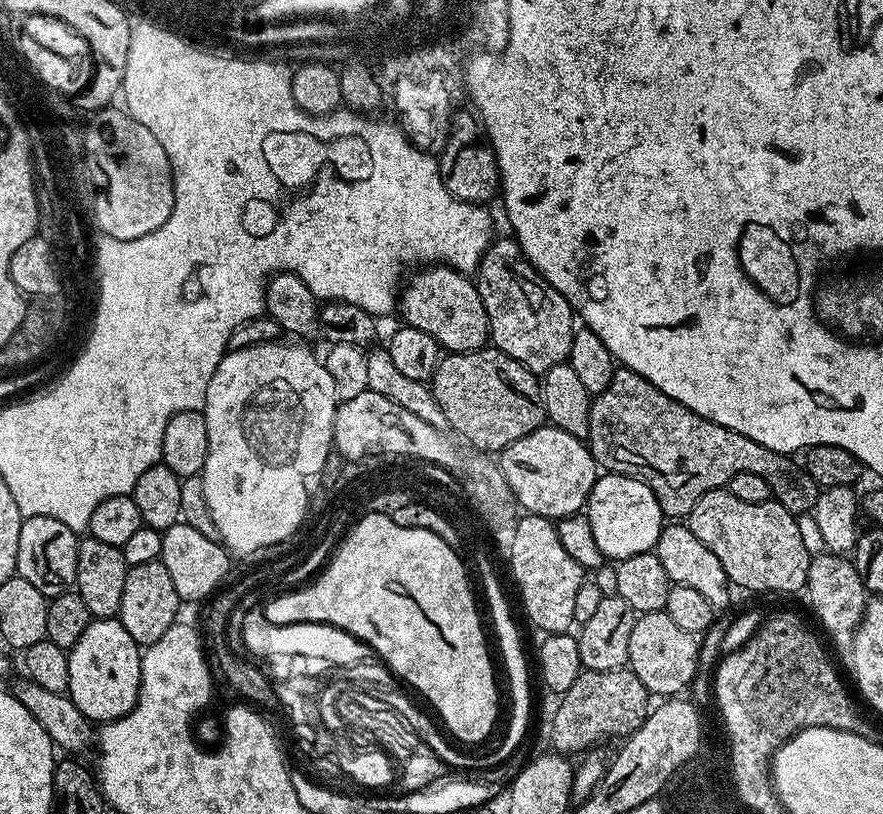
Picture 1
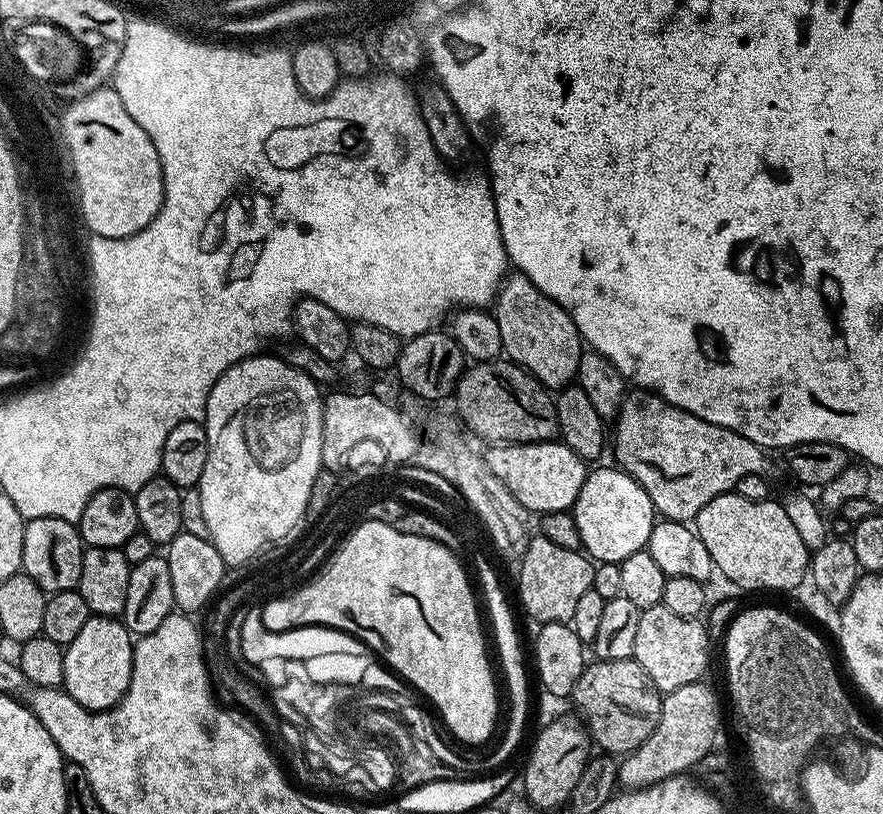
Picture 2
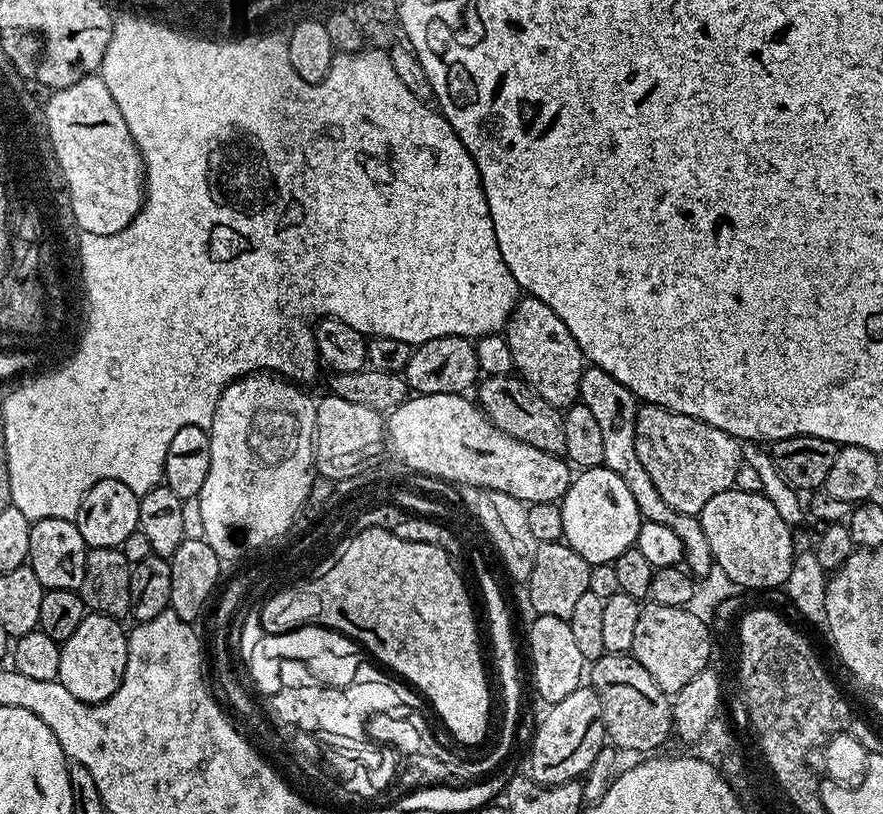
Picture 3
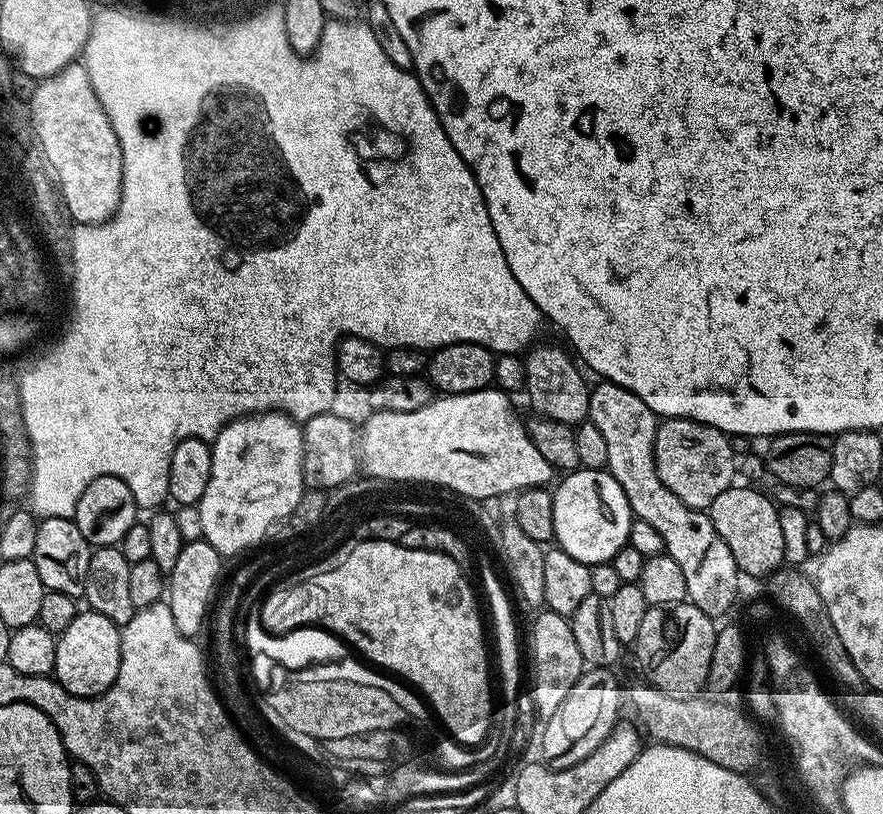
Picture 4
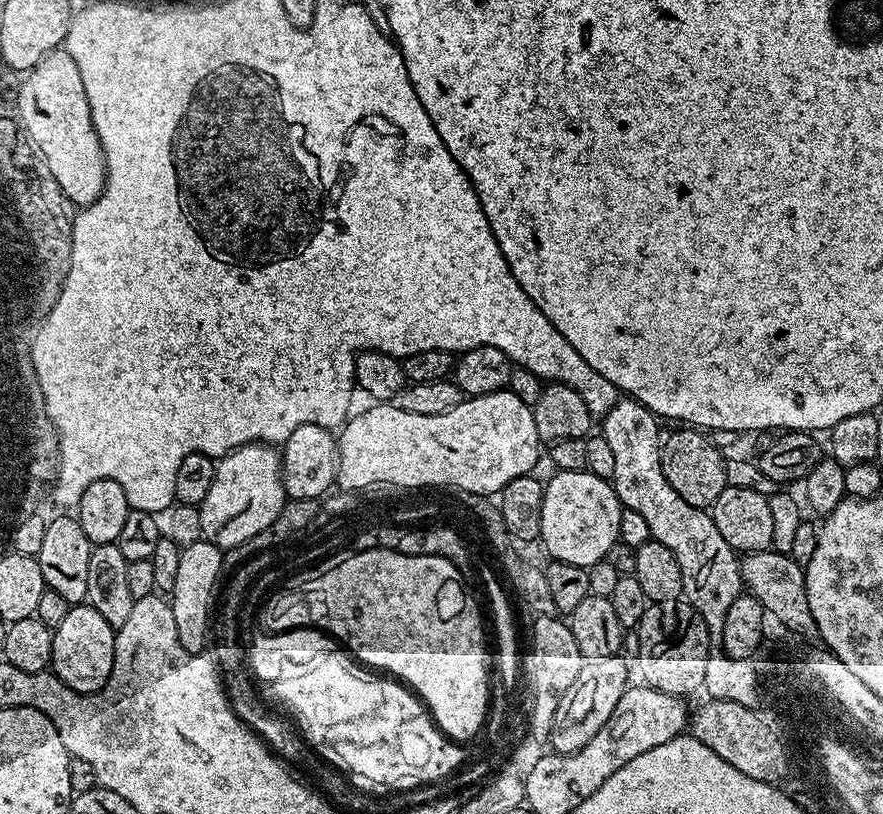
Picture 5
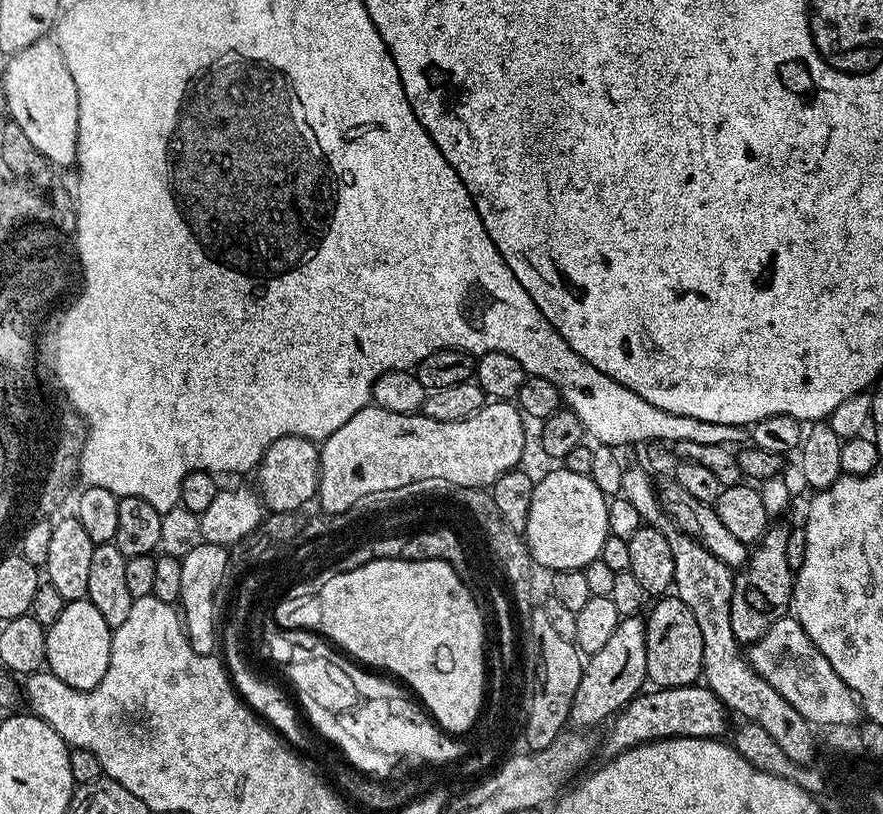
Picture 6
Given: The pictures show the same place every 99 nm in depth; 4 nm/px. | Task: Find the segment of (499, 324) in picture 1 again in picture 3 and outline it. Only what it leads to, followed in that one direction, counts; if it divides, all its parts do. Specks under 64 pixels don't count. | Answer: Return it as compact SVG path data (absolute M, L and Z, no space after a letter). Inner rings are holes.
M525 295L516 301L512 318L506 325L506 339L510 346L513 369L521 380L525 380L550 406L567 410L580 398L580 383L586 367L584 352L574 342L574 334L566 330L566 322L554 314L546 302Z

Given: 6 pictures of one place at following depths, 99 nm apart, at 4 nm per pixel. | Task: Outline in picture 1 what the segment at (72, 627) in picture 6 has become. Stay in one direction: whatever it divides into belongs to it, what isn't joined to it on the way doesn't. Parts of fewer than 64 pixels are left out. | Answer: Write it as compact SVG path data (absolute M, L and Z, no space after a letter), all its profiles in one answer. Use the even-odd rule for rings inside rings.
M92 619L86 626L82 638L78 638L74 647L67 649L67 654L68 665L70 666L70 682L68 683L67 695L71 697L74 706L81 711L87 720L107 722L130 714L130 710L135 706L140 693L142 648L141 645L134 642L134 638L130 638L130 634L126 634L126 626L122 626L119 619Z

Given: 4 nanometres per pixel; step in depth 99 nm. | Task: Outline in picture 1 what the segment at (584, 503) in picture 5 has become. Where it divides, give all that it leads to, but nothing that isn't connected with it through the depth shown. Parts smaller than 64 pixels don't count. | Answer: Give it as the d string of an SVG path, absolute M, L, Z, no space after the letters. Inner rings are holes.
M617 472L597 475L588 495L586 515L594 530L594 538L598 541L598 550L602 550L604 557L612 562L625 560L630 554L653 551L658 542L658 534L666 523L664 511L660 509L658 498L654 498L650 486L646 486L641 480L635 480L633 476L619 476Z

